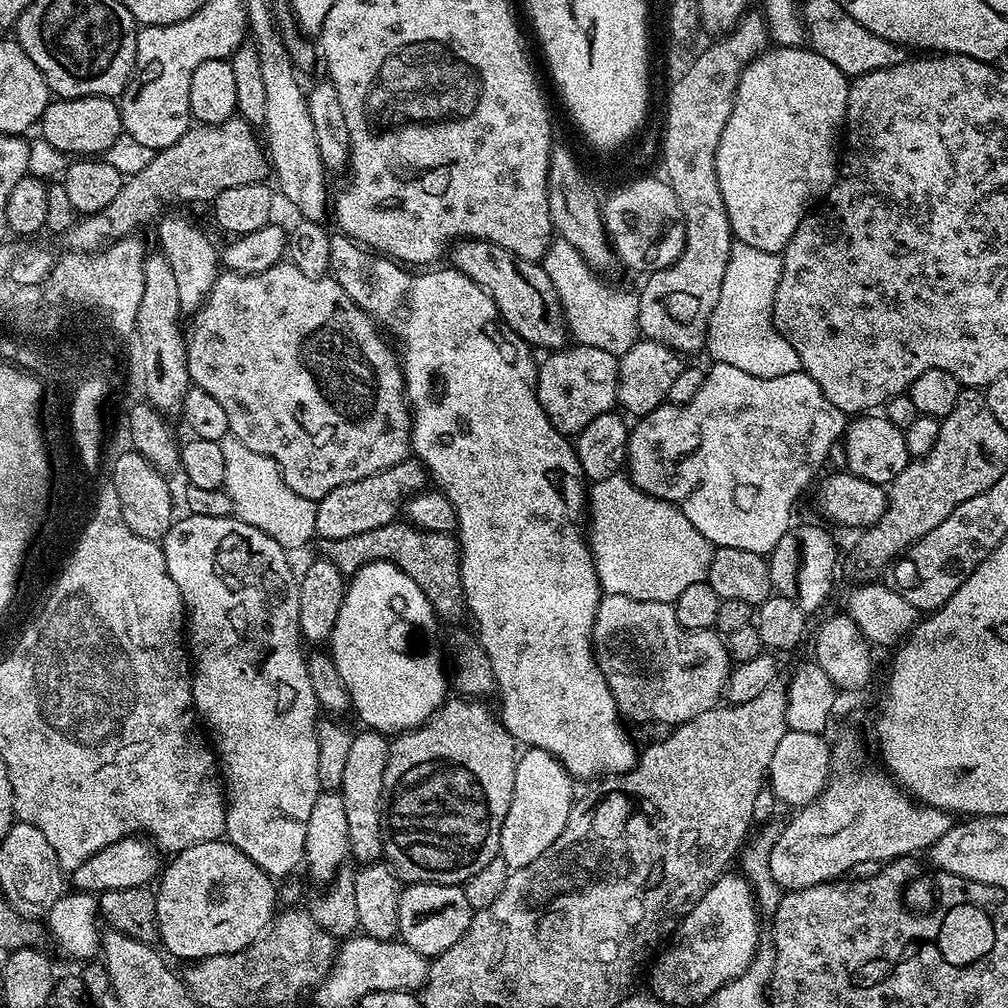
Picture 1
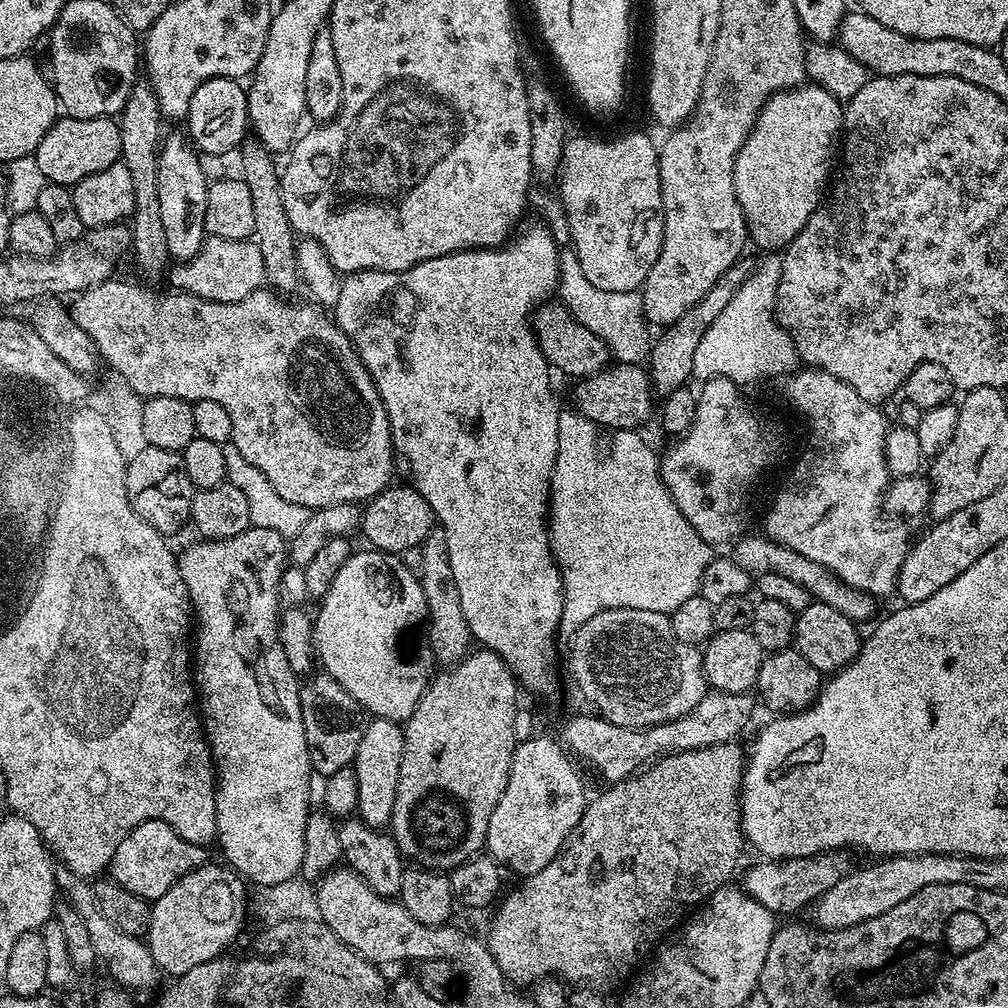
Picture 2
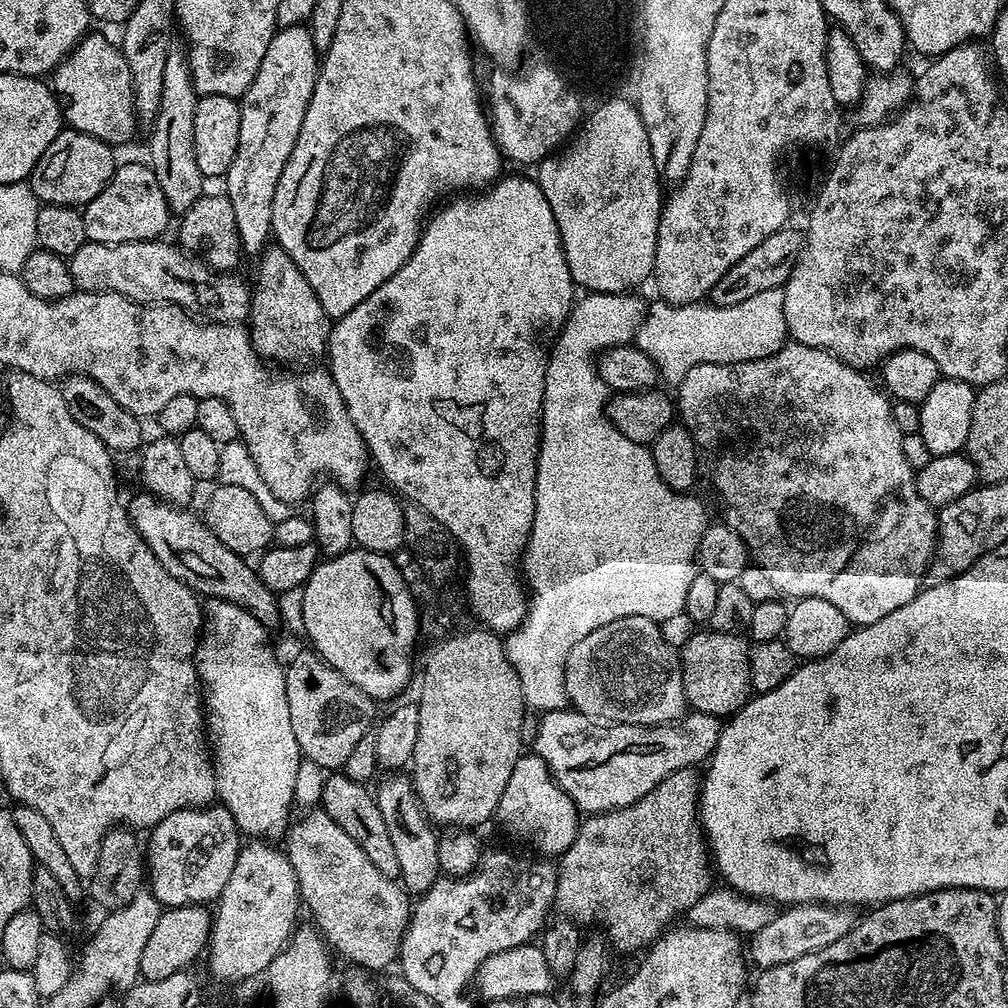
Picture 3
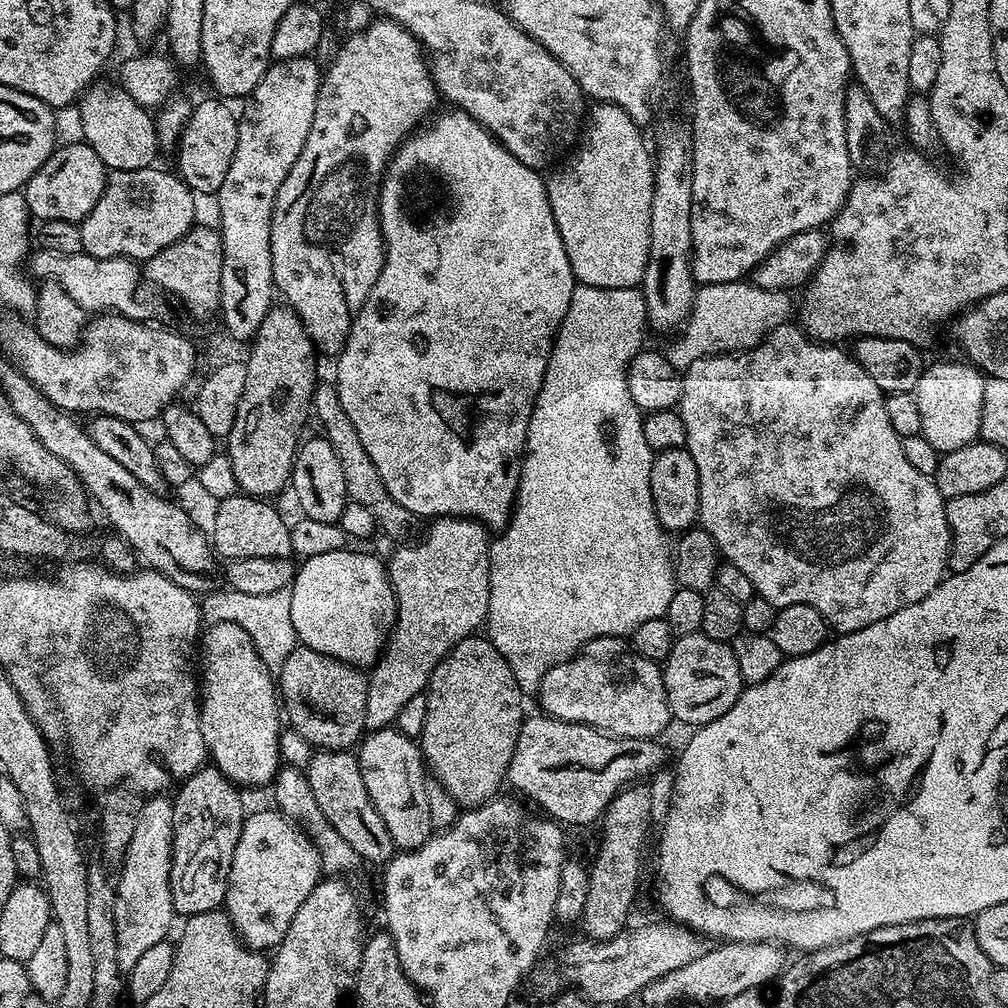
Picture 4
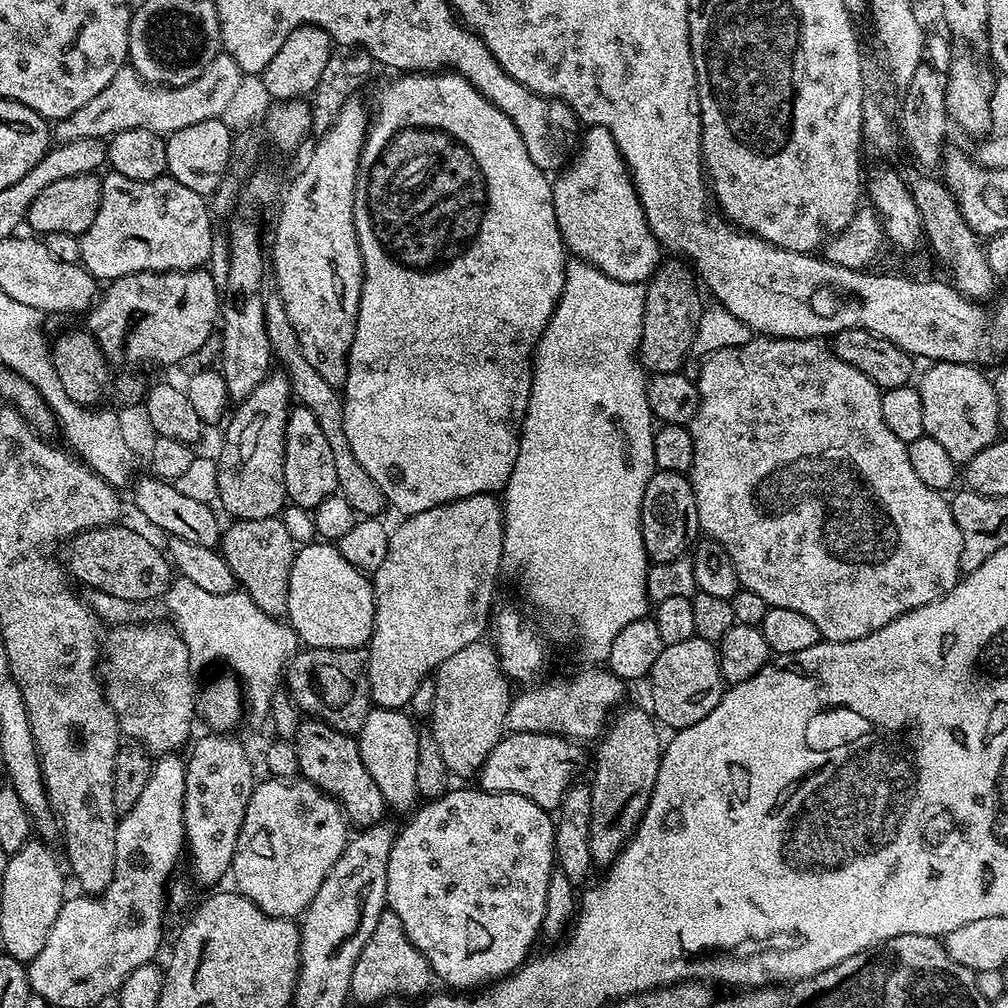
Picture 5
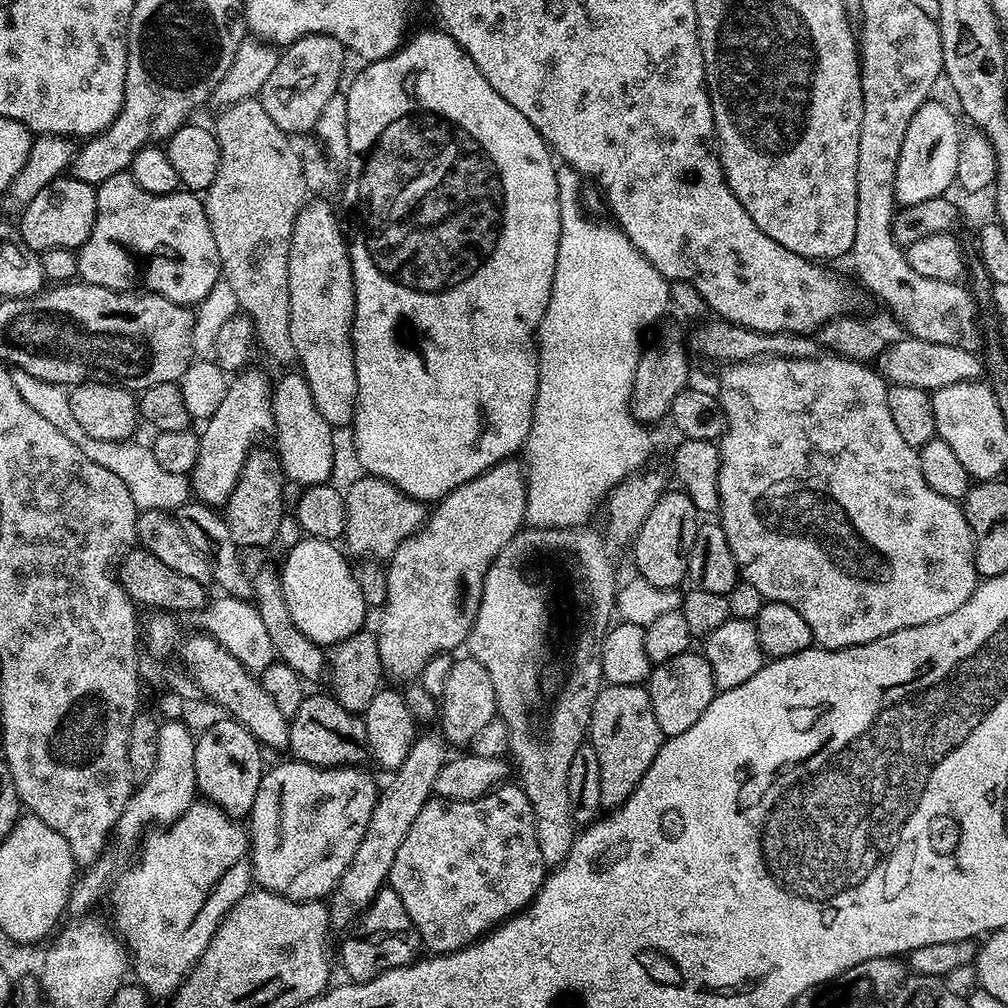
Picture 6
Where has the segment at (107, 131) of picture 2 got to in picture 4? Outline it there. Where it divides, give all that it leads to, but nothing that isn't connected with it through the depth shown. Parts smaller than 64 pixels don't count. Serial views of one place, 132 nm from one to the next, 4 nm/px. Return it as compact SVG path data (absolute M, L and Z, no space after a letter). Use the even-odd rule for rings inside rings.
M83 142L64 144L52 149L46 162L28 179L22 189L22 195L29 213L37 216L37 221L57 220L58 222L79 222L94 210L98 198L108 181L109 169L105 168L102 158Z

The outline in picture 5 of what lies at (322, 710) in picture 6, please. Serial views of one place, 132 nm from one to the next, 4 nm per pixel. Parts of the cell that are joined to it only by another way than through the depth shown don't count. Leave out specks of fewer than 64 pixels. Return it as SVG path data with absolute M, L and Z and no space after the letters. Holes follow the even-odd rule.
M308 718L297 730L294 743L298 750L299 775L337 801L349 825L363 830L385 819L382 790L378 790L374 778L370 778L370 770L362 766L362 754L355 735L339 732L322 720Z

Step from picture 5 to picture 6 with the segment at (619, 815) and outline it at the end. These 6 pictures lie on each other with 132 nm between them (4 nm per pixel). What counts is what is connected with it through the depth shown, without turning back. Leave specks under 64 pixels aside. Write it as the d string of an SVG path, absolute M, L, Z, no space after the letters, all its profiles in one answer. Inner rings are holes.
M608 684L601 687L592 707L590 743L600 763L600 803L615 810L625 804L654 762L666 737L654 718L647 687L639 684Z

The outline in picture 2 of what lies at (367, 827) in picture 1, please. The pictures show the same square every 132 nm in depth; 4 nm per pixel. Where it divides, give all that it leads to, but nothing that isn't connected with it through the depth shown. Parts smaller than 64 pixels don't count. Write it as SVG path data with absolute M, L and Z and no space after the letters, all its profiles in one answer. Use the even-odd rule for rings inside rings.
M372 718L365 723L354 767L358 778L358 806L355 815L366 826L384 830L391 825L394 798L398 798L398 774L402 770L403 753L404 729L397 721Z

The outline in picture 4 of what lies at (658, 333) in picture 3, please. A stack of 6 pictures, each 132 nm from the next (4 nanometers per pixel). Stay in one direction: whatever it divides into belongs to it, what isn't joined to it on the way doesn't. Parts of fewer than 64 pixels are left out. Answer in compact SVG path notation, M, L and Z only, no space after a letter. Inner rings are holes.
M751 282L703 285L692 300L692 311L682 325L681 336L672 344L672 363L687 366L704 356L755 348L773 328L789 319L788 311L793 311L794 304L788 301L788 295L787 291L768 291Z

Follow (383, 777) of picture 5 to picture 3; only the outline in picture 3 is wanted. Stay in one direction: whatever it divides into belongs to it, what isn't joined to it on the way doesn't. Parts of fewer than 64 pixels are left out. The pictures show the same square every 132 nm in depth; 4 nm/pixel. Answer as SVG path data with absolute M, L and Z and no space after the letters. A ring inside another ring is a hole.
M404 774L385 776L388 777L374 788L374 795L378 810L382 810L382 819L386 821L386 830L394 842L394 850L398 854L399 879L409 893L423 894L426 890L430 890L430 886L434 886L434 882L442 875L438 862L440 836L425 814L423 806L420 805L411 779Z

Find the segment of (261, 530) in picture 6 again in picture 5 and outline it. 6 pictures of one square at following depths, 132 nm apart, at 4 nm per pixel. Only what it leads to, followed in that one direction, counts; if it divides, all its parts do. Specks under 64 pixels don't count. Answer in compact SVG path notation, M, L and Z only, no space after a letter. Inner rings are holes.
M280 370L275 372L254 386L252 393L235 405L236 413L234 408L226 420L228 429L216 460L218 504L232 515L233 521L279 517L286 507L284 447L288 437L288 400L293 395L287 375Z

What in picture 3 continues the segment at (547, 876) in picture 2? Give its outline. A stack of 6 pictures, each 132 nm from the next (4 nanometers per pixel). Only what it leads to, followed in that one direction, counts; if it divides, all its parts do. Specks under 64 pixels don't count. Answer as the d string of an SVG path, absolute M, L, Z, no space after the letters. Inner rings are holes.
M683 768L671 772L663 782L654 786L654 790L650 790L650 794L638 798L638 802L630 806L589 815L579 825L573 844L558 860L554 904L557 909L560 907L559 915L580 926L597 920L604 924L606 939L615 951L617 948L620 952L639 953L671 925L668 923L675 916L687 914L694 902L710 891L713 883L698 815L701 783L696 768Z

